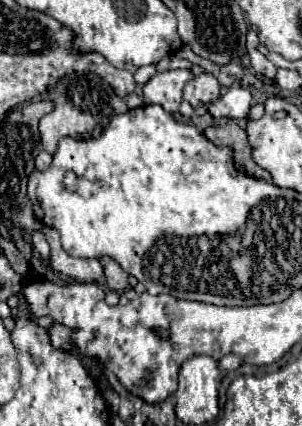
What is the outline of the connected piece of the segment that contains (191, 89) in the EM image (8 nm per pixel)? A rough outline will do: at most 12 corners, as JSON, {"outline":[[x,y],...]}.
{"outline":[[200,74],[184,88],[190,106],[210,104],[220,96],[212,74]]}

